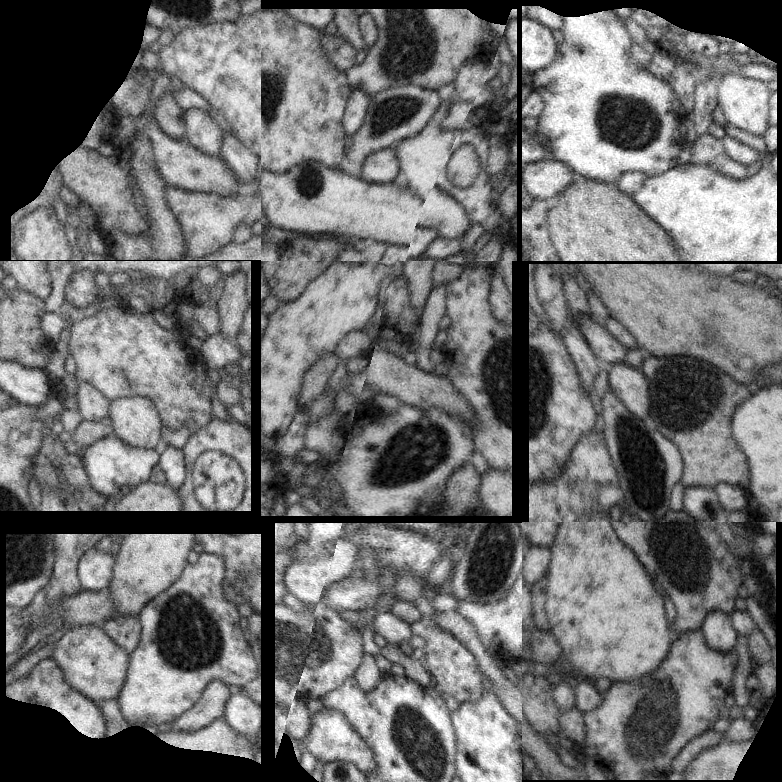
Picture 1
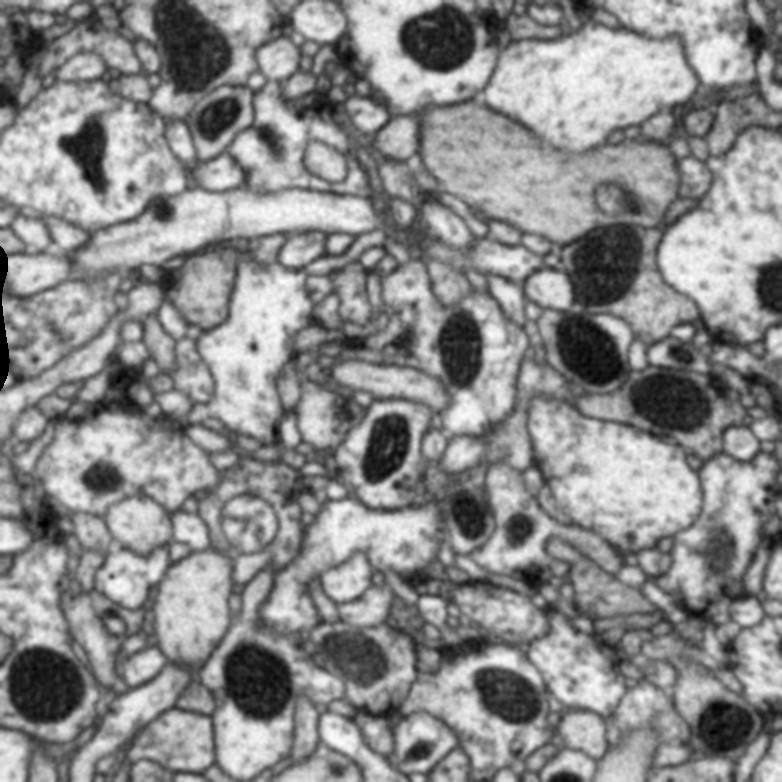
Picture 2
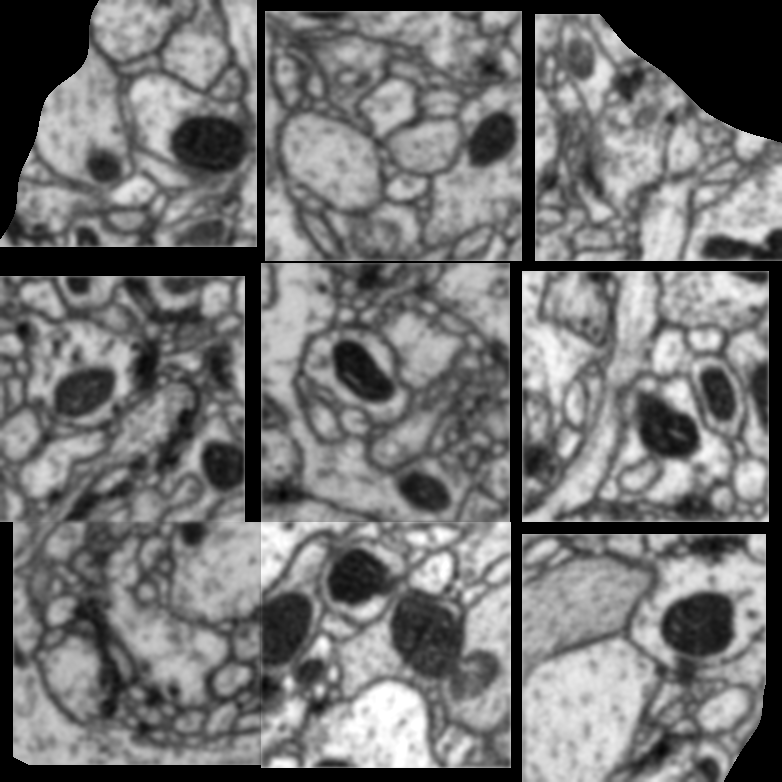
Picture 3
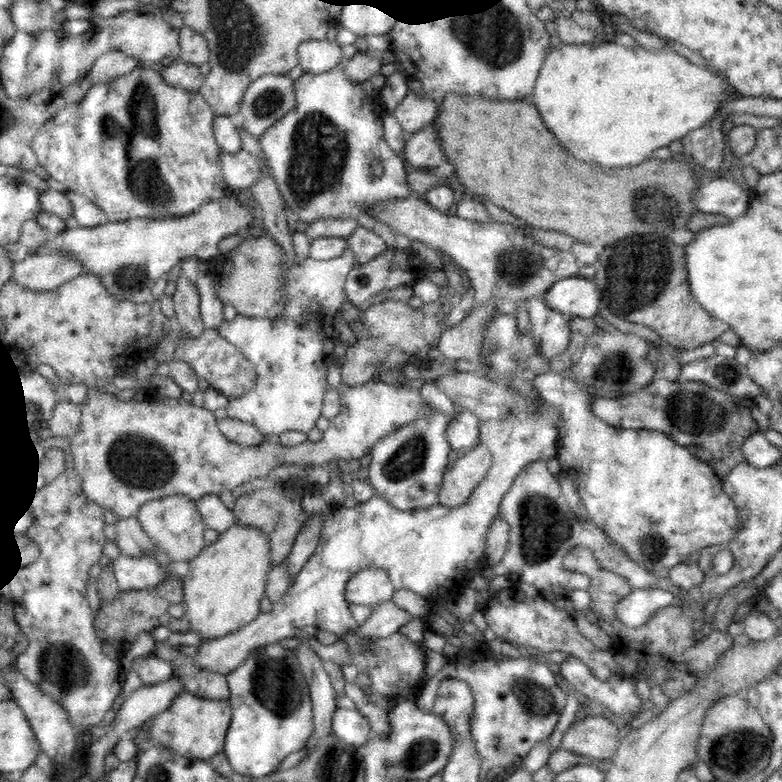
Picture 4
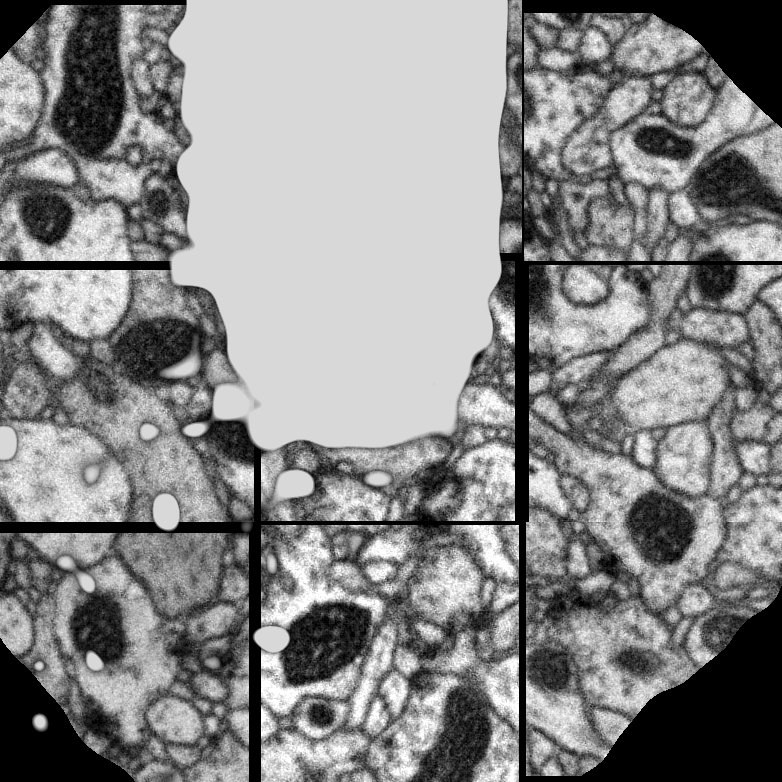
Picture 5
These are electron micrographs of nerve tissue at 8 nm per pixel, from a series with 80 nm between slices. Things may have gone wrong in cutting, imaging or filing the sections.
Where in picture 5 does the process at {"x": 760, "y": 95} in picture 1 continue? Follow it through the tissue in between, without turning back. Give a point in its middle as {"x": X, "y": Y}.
{"x": 8, "y": 628}

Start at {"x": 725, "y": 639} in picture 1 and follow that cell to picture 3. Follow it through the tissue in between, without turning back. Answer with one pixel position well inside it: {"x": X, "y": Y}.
{"x": 233, "y": 676}

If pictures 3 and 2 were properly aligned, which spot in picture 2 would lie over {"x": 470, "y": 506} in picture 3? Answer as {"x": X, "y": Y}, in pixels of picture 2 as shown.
{"x": 447, "y": 302}

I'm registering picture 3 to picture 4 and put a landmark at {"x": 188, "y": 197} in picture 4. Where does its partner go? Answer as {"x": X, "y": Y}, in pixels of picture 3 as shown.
{"x": 664, "y": 275}

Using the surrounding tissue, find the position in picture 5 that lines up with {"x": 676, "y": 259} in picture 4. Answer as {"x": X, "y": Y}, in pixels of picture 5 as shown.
{"x": 117, "y": 330}

